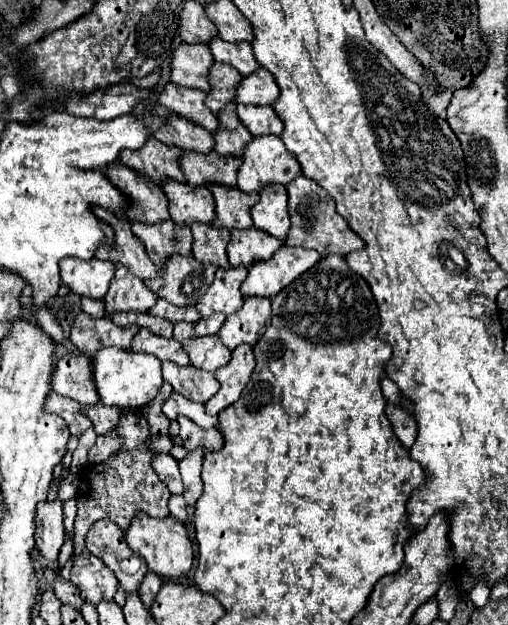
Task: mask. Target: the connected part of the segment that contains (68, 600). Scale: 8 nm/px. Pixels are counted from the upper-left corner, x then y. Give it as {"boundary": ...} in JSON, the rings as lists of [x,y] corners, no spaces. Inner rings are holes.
{"boundary":[[[56,575],[56,583],[54,583],[54,593],[56,597],[64,603],[64,605],[70,605],[70,607],[76,607],[80,609],[82,607],[82,597],[80,597],[80,591],[70,583],[70,581],[64,581],[60,575]]]}

